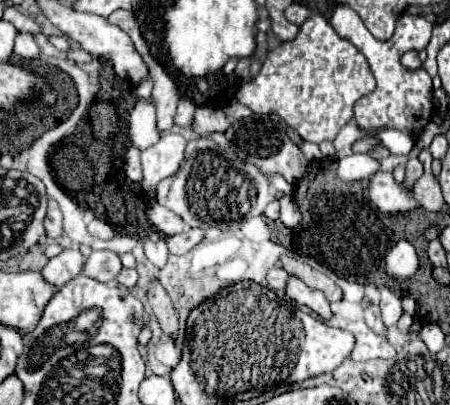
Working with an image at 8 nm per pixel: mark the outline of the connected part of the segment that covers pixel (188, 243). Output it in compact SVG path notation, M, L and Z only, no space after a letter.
M188 228L180 234L174 234L174 236L166 236L166 244L168 244L168 250L170 254L186 254L192 246L196 246L204 236L204 230L200 228Z

